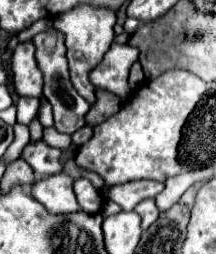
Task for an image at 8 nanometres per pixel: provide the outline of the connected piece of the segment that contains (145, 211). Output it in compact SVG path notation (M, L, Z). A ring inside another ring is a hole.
M147 198L147 200L139 202L135 206L135 212L143 218L143 222L141 222L141 228L143 230L147 230L157 220L157 216L159 216L159 208L157 208L157 204L155 204L153 198Z

